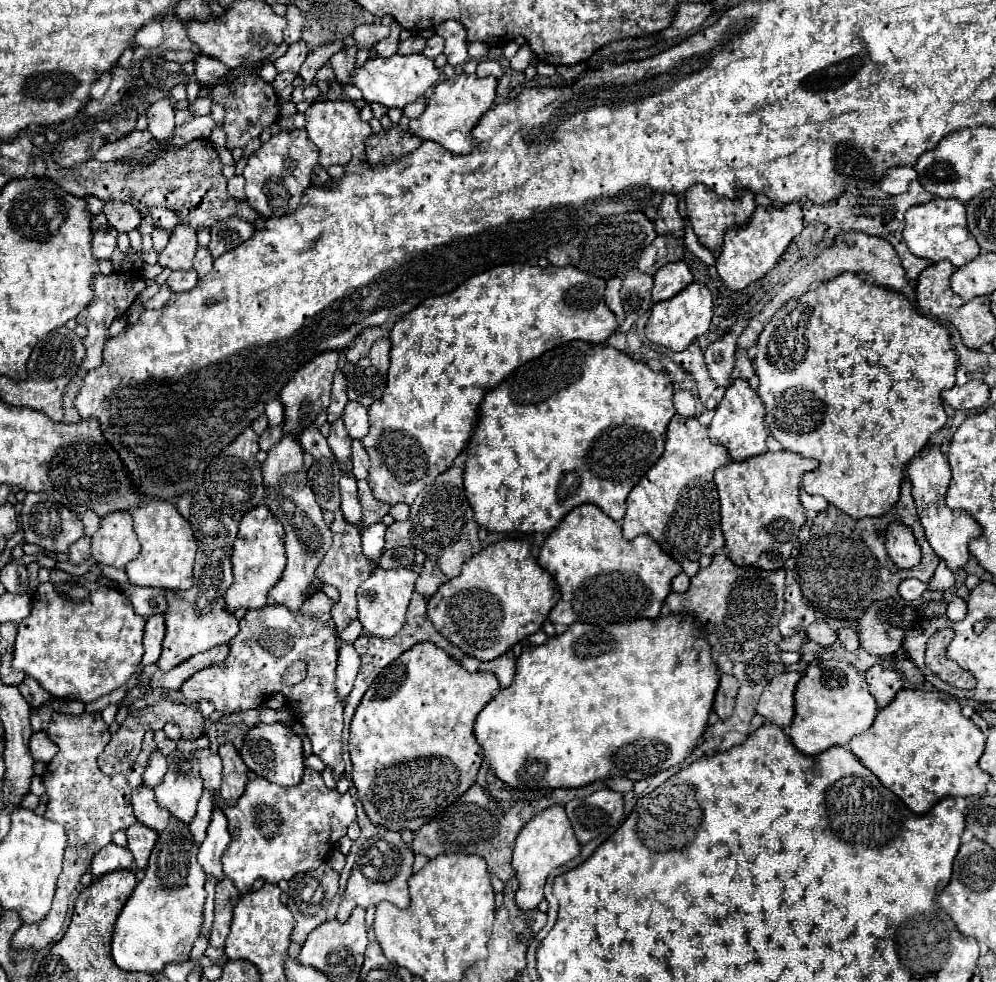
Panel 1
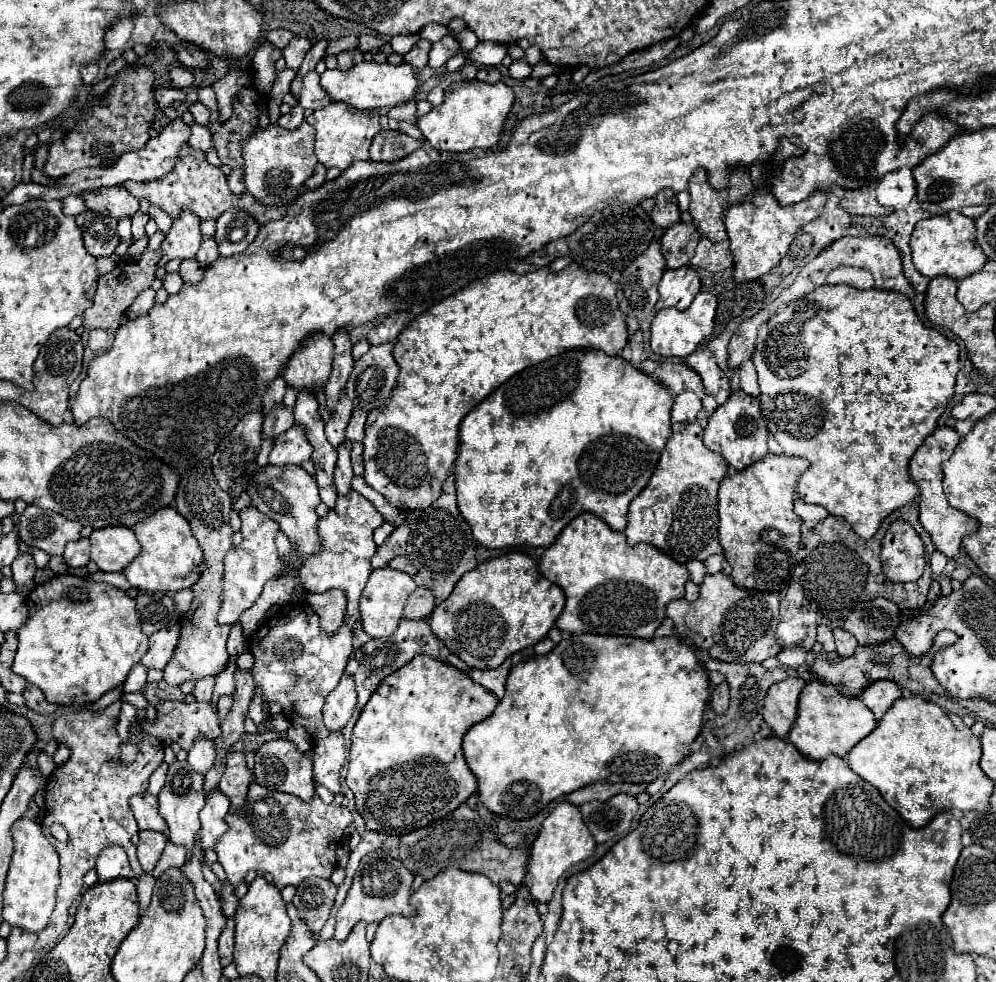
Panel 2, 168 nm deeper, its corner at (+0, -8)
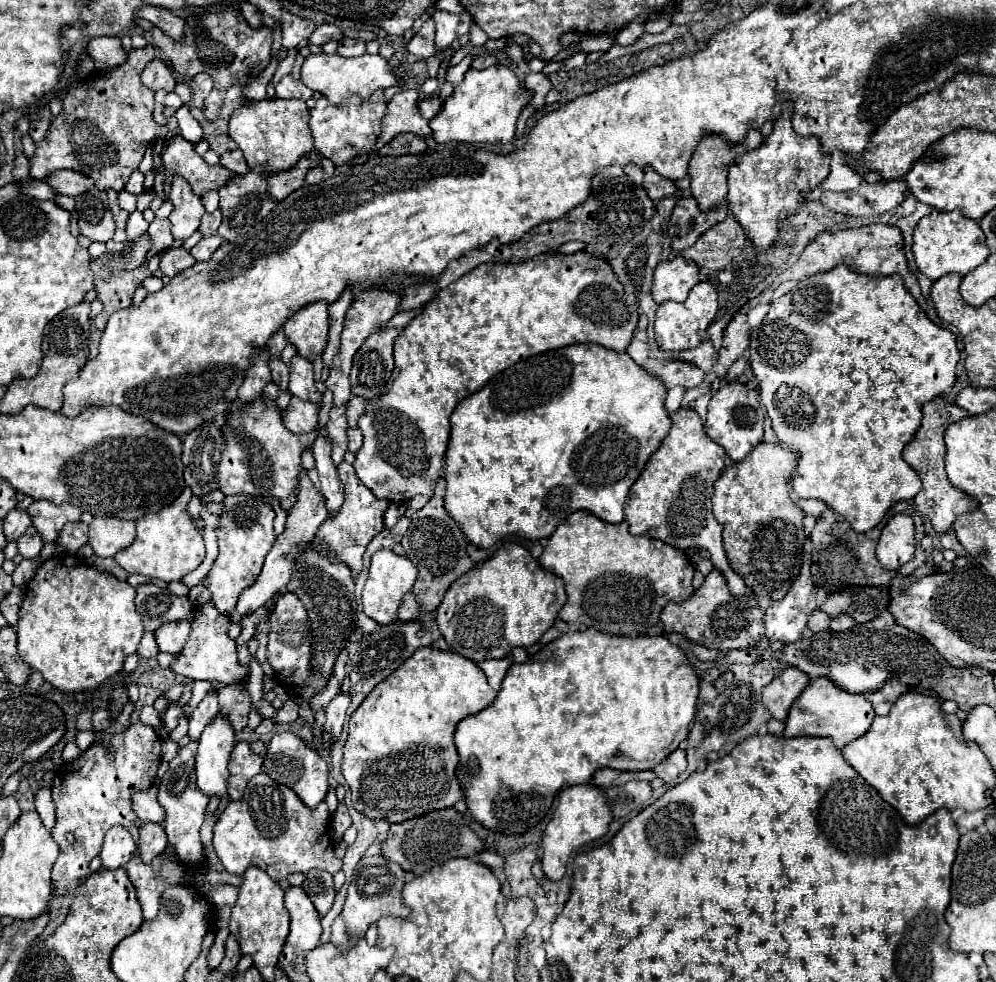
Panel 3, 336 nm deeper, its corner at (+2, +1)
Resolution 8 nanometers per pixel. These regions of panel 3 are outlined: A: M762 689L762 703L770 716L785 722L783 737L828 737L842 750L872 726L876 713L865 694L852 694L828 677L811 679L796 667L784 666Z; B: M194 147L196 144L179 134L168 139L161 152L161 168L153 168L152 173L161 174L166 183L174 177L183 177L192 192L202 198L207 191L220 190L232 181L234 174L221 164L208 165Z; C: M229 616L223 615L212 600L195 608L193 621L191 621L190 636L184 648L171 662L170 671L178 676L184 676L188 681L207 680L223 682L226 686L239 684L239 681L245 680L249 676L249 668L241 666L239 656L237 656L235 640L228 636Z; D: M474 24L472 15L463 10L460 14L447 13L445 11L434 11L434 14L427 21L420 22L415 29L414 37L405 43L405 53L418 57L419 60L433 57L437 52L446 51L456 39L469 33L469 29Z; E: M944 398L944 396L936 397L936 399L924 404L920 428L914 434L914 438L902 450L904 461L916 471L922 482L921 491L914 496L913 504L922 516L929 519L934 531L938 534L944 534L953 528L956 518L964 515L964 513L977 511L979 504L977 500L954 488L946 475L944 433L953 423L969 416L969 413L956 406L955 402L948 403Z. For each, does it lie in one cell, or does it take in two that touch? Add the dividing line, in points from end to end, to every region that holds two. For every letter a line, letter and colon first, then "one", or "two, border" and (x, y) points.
A: two, border (811, 679), (789, 707), (785, 721)
B: one
C: one
D: two, border (432, 18), (434, 22), (433, 43), (437, 51)
E: one

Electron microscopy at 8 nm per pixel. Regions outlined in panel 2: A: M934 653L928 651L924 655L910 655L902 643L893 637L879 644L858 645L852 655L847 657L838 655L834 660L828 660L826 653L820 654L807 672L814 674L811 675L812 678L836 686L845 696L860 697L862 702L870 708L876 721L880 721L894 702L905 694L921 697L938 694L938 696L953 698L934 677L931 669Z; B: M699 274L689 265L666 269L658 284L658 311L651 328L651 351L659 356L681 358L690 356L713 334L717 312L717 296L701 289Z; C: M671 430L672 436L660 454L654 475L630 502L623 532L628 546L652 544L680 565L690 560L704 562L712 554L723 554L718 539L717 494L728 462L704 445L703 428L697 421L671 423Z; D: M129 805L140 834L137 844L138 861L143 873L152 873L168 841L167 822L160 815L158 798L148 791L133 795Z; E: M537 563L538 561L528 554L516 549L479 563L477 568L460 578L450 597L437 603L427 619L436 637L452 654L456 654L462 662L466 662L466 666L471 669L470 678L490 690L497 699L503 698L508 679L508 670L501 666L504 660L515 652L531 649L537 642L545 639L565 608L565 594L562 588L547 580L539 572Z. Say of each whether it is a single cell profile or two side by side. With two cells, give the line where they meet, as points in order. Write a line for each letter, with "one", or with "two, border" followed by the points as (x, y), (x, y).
A: two, border (904, 694), (893, 681), (880, 679), (868, 685), (861, 692), (860, 696)
B: two, border (701, 289), (685, 309), (665, 307), (658, 311)
C: one
D: two, border (139, 831), (150, 829), (163, 832), (166, 835)
E: two, border (500, 666), (485, 668), (471, 669)

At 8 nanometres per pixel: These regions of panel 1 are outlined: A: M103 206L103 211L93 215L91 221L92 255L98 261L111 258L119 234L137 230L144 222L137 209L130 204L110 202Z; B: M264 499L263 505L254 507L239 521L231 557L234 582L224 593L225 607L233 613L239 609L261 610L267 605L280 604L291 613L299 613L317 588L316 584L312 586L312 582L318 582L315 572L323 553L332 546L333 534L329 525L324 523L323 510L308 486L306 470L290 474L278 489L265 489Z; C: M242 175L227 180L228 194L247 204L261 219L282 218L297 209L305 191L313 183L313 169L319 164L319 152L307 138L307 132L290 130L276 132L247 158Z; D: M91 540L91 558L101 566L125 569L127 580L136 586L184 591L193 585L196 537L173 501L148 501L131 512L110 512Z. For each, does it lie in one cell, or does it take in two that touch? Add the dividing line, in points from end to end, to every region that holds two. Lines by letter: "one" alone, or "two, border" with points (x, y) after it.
A: two, border (102, 212), (106, 220), (119, 233)
B: two, border (264, 503), (283, 527), (286, 556), (286, 563), (281, 574), (269, 590), (267, 604)
C: two, border (240, 175), (244, 179), (246, 200)
D: two, border (131, 512), (132, 529), (138, 540), (139, 551), (125, 568)

